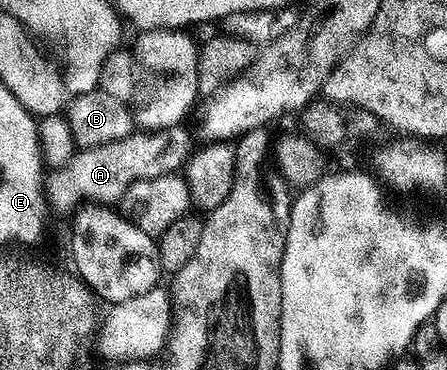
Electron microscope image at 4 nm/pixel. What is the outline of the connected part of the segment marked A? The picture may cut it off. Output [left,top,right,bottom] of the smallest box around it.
[47,128,190,210]

